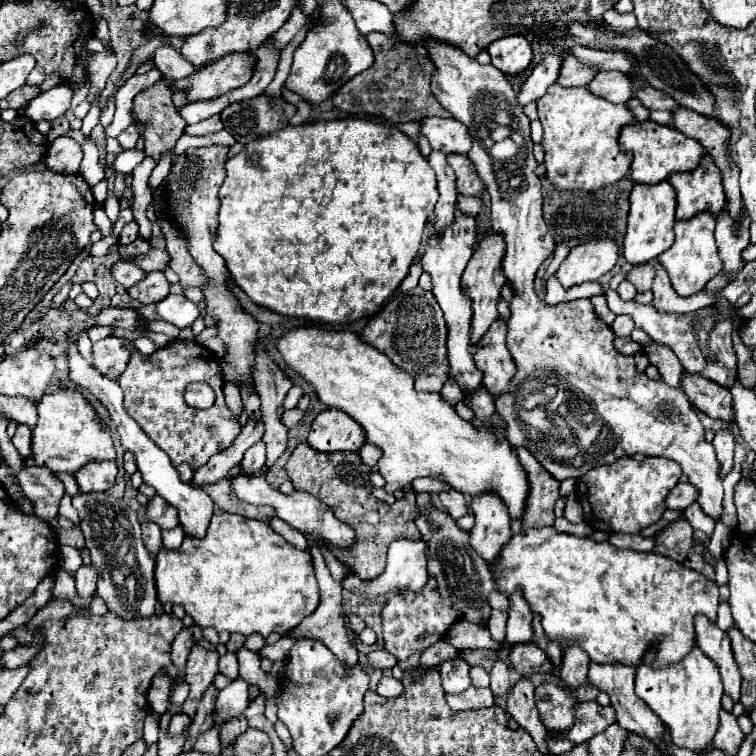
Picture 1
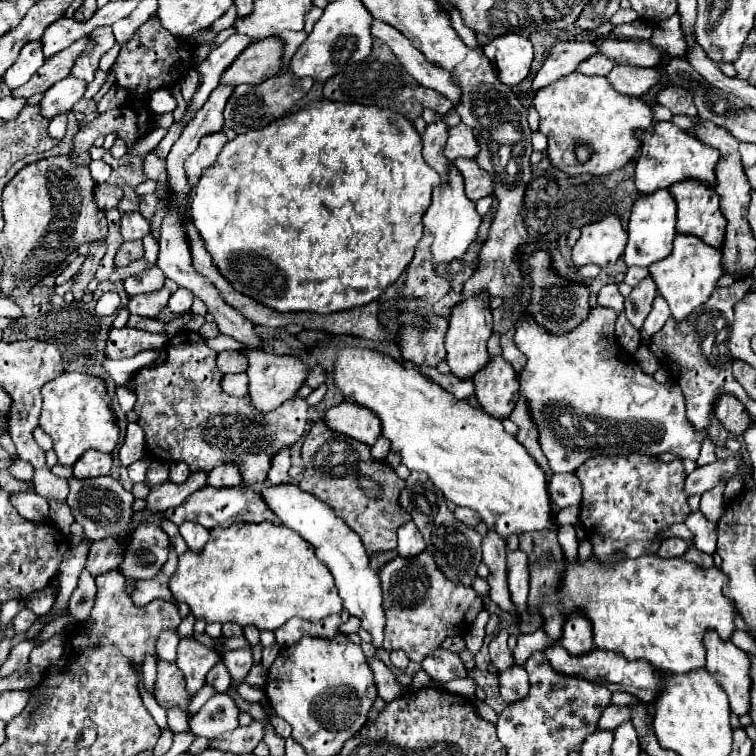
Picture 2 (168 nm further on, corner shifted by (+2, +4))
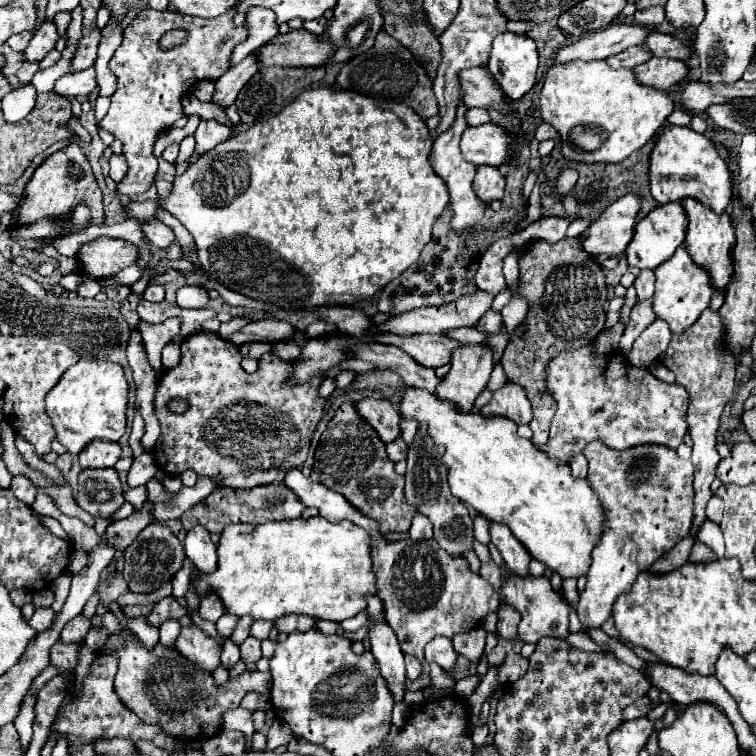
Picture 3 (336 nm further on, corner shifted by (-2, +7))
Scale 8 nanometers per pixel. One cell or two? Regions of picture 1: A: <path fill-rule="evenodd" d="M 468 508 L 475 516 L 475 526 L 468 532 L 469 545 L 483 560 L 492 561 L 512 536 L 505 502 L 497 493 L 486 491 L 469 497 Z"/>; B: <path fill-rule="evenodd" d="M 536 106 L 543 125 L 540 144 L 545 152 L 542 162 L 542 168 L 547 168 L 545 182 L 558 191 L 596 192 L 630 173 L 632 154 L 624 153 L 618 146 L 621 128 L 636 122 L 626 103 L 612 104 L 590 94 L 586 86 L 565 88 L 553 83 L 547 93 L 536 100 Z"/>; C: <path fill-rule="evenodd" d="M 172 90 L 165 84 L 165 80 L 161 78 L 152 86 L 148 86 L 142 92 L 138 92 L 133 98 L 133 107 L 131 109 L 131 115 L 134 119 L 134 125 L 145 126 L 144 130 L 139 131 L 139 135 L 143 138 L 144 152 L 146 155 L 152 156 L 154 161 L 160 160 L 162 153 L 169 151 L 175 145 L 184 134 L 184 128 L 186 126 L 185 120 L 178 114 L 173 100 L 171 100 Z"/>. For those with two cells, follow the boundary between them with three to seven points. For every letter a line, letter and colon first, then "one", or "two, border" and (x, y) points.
A: one
B: one
C: one

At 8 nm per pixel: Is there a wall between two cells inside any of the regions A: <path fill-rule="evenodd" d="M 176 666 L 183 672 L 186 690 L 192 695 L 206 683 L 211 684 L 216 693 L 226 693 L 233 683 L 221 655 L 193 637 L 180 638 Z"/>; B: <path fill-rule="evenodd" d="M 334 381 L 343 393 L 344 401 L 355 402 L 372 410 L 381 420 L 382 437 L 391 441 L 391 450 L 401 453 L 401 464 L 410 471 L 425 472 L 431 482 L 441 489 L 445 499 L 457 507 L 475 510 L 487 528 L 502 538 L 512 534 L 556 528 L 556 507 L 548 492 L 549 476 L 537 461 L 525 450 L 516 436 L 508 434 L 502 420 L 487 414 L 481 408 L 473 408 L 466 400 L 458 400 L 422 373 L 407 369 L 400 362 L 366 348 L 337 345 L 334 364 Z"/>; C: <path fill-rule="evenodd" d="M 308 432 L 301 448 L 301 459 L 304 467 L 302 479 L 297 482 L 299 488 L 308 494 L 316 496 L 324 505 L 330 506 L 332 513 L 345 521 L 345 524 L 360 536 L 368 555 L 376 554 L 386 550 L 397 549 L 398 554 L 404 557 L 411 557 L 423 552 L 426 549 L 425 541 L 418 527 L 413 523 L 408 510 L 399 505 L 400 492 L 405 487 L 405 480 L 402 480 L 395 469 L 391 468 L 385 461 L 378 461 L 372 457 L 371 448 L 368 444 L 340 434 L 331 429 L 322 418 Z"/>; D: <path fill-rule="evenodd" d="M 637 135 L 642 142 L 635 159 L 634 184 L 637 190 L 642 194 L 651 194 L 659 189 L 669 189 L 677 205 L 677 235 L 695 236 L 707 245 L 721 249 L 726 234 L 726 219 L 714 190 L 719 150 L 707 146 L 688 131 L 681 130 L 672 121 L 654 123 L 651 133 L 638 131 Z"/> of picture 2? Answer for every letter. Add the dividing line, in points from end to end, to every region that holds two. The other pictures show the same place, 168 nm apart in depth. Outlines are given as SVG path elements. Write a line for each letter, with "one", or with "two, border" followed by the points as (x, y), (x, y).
A: two, border (221, 658), (207, 672), (205, 676), (206, 682)
B: one
C: two, border (411, 521), (405, 522), (397, 530), (396, 548)
D: two, border (713, 187), (697, 180), (683, 180), (675, 182), (669, 189)

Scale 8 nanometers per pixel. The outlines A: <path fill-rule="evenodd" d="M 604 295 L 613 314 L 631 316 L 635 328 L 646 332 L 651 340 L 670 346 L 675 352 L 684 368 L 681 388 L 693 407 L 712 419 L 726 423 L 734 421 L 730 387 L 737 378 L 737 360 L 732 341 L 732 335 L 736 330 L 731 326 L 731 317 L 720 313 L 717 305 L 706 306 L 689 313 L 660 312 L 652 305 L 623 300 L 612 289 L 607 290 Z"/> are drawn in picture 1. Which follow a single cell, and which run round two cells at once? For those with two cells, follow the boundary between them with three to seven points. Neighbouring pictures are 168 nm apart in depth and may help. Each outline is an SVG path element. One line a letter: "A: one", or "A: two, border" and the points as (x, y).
A: two, border (684, 370), (700, 373), (708, 379), (729, 388)

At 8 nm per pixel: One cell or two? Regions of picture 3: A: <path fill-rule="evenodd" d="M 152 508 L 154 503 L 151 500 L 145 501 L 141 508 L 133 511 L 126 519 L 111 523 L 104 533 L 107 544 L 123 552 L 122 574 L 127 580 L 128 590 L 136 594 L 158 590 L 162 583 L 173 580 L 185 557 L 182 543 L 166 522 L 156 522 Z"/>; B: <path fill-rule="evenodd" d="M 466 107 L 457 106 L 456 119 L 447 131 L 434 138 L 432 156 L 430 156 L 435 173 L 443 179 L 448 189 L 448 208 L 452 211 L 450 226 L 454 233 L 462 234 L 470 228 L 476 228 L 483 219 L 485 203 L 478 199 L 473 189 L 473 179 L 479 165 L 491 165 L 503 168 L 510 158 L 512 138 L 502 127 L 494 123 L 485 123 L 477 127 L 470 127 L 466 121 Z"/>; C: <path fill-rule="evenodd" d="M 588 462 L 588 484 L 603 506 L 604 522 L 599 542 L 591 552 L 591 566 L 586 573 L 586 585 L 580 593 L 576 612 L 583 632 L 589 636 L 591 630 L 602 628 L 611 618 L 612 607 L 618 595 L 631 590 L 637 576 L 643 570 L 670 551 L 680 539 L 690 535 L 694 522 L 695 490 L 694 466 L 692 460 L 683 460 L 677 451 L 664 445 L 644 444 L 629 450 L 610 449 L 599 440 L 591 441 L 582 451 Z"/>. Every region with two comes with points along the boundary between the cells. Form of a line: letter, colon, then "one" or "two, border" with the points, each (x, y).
A: two, border (156, 522), (148, 524), (123, 552)
B: two, border (467, 125), (460, 135), (458, 142), (459, 150), (463, 157), (476, 166)
C: one

